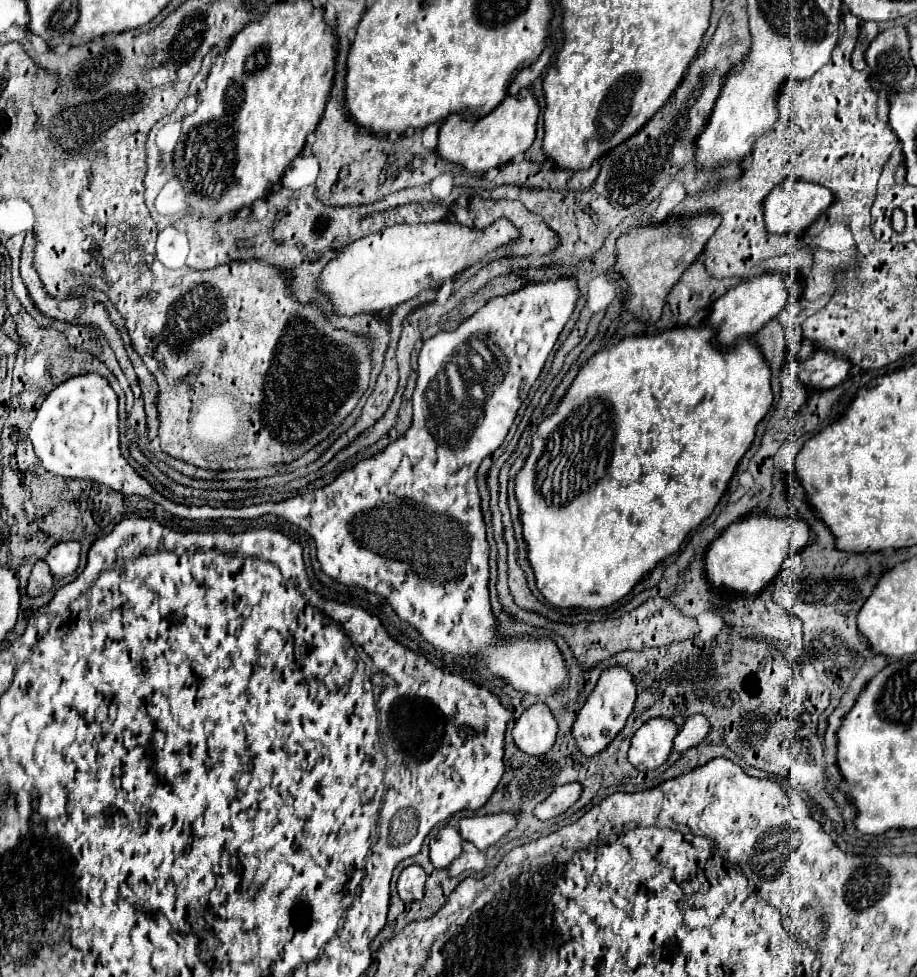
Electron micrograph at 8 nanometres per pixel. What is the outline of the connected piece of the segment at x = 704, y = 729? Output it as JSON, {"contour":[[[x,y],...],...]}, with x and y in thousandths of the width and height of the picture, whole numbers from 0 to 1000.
{"contour":[[[768,732],[750,734],[746,742],[739,746],[739,752],[735,756],[735,769],[746,771],[752,765],[759,765],[772,750],[774,750],[774,740],[772,736],[768,736]]]}

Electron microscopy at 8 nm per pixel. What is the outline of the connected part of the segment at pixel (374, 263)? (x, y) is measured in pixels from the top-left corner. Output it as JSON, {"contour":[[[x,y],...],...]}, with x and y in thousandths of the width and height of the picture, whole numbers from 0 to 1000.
{"contour":[[[543,224],[528,238],[489,226],[432,230],[375,253],[373,259],[353,273],[349,281],[349,296],[360,302],[369,322],[419,322],[436,310],[454,304],[465,294],[480,294],[486,286],[495,286],[530,259],[563,243],[565,236],[552,224]]]}

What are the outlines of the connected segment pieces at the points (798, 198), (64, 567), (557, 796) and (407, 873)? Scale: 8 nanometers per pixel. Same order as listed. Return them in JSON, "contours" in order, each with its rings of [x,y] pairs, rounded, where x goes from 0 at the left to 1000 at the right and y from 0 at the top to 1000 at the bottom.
{"contours":[[[[862,181],[862,183],[853,185],[851,189],[846,189],[844,195],[833,204],[835,236],[844,238],[844,241],[875,243],[879,238],[881,230],[885,230],[907,210],[907,206],[909,206],[909,200],[905,198],[905,193]]],[[[70,554],[70,556],[63,556],[61,560],[57,560],[57,564],[52,566],[52,570],[48,574],[52,574],[57,589],[72,591],[83,584],[85,570],[87,570],[87,556]]],[[[619,801],[619,803],[606,806],[606,808],[602,810],[602,814],[600,814],[598,818],[593,818],[593,820],[582,828],[582,834],[585,834],[589,840],[609,836],[609,834],[613,834],[617,828],[622,828],[622,826],[630,820],[632,814],[635,814],[635,803],[632,803],[632,801]]],[[[447,885],[443,887],[432,904],[434,916],[441,924],[449,924],[460,920],[462,916],[462,902],[465,902],[465,892],[458,885]]]]}

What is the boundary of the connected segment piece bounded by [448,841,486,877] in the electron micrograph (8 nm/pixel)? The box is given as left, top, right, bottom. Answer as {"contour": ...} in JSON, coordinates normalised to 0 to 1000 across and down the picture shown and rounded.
{"contour":[[[506,861],[502,877],[491,883],[489,894],[491,894],[493,898],[497,898],[497,896],[504,896],[506,892],[526,892],[526,889],[530,887],[528,881],[530,881],[530,879],[528,879],[528,873],[526,873],[523,869],[519,869],[519,865]]]}

